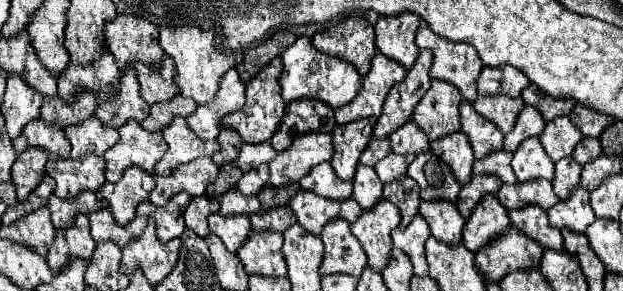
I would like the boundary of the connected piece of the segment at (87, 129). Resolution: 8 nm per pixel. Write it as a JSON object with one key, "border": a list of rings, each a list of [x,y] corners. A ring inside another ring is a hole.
{"border":[[[88,117],[82,123],[74,123],[64,127],[64,133],[68,135],[72,143],[72,157],[80,157],[82,153],[88,155],[88,151],[104,155],[112,143],[118,141],[118,131],[112,127],[106,127],[98,117]]]}

